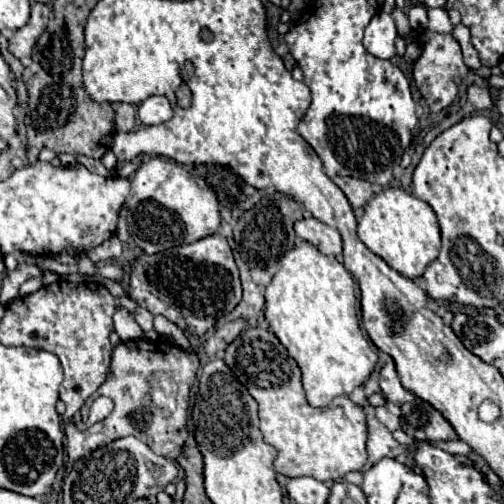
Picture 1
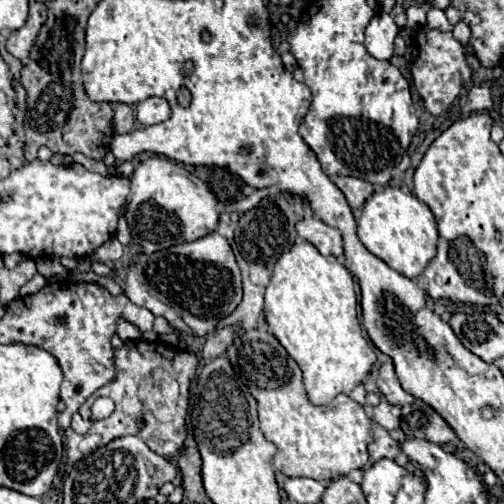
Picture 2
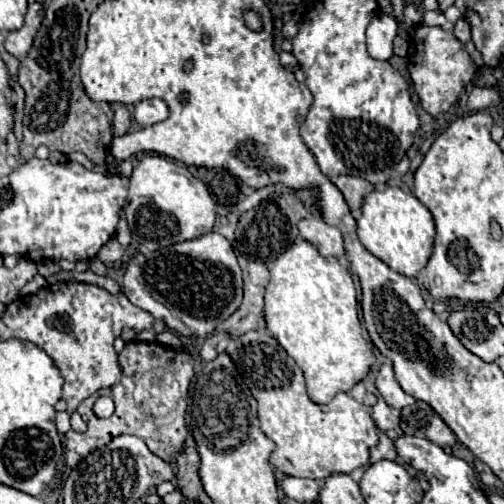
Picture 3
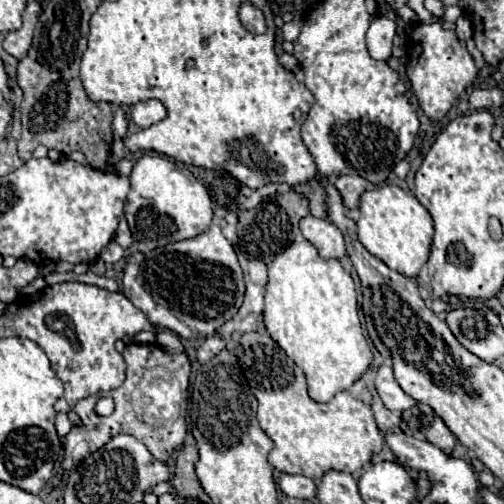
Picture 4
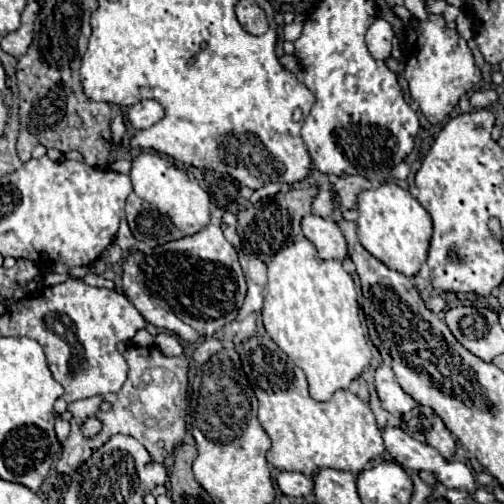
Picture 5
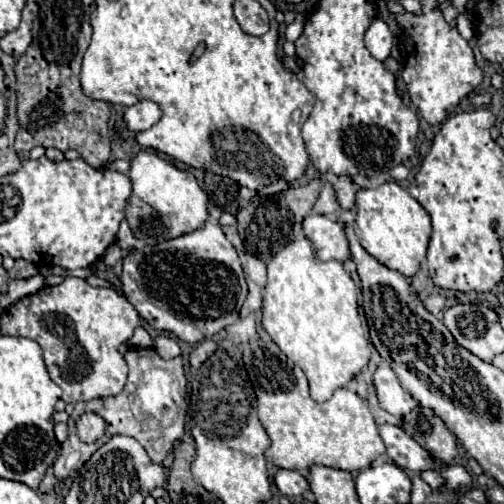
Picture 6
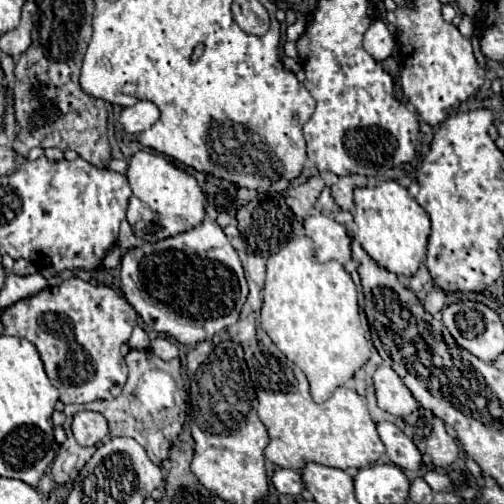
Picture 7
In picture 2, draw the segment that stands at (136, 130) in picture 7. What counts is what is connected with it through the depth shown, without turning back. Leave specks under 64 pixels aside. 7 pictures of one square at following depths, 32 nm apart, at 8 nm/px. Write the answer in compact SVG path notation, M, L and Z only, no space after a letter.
M148 98L136 106L136 120L144 126L160 124L168 120L170 116L170 106L164 98Z

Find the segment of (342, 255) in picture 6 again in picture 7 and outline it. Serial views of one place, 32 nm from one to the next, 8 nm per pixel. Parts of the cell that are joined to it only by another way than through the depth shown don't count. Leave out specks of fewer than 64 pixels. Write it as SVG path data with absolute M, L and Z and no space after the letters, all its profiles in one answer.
M314 214L304 222L306 236L314 242L316 258L320 262L338 260L340 264L346 264L352 260L352 238L348 234L348 228L324 214Z

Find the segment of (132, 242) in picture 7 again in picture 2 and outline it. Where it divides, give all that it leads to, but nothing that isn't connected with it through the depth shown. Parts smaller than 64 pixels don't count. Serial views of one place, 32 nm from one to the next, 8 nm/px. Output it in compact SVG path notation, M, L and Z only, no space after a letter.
M122 212L120 214L119 218L120 219L118 221L117 230L116 230L116 233L117 233L116 238L119 240L119 242L122 245L125 246L130 243L131 234L130 234L130 230L129 230L128 223L127 223L126 219L123 219L123 218L126 218L124 212Z

